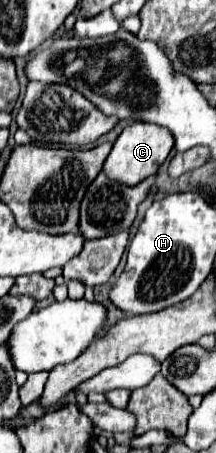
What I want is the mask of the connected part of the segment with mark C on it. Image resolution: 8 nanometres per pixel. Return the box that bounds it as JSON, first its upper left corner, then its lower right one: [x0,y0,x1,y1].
[104,121,174,185]

